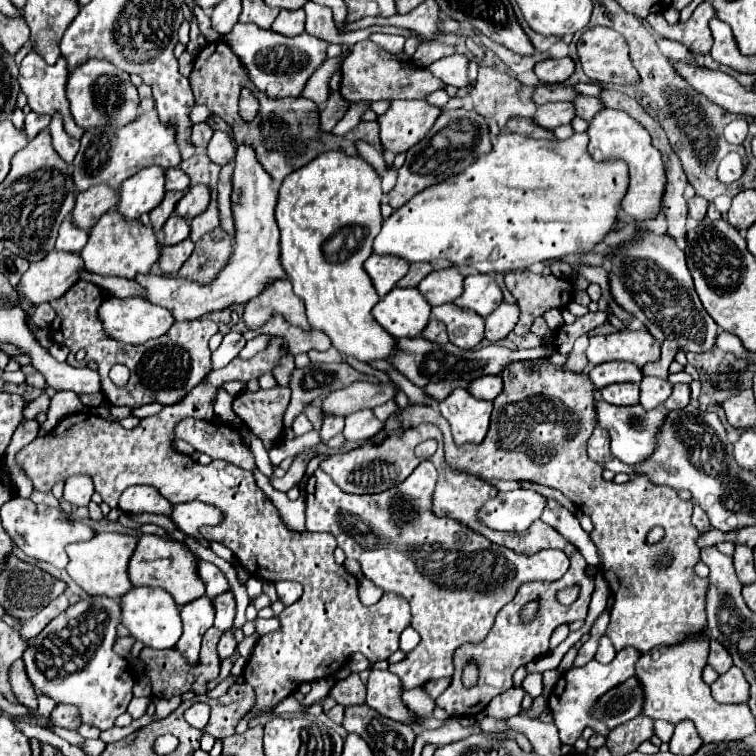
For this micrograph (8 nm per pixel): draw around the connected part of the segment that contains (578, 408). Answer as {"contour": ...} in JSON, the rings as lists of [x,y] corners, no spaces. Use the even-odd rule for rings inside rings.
{"contour":[[[548,357],[542,359],[538,365],[524,365],[524,363],[512,363],[502,371],[504,389],[502,393],[492,401],[494,411],[490,417],[490,429],[488,435],[480,445],[456,445],[450,427],[444,417],[440,417],[438,409],[432,405],[414,405],[410,409],[404,409],[400,413],[402,427],[408,429],[410,425],[420,423],[434,423],[446,443],[446,461],[454,469],[468,469],[474,475],[480,477],[494,477],[494,479],[514,479],[514,481],[532,481],[538,485],[554,487],[562,491],[582,513],[586,513],[592,523],[592,541],[598,547],[604,579],[608,581],[612,595],[614,595],[614,607],[610,613],[610,623],[606,629],[606,635],[614,643],[616,651],[622,651],[626,647],[638,649],[638,653],[648,653],[654,647],[670,647],[676,643],[682,643],[684,639],[692,635],[706,635],[706,589],[708,579],[700,579],[694,573],[694,565],[700,561],[700,549],[696,545],[698,531],[692,525],[692,501],[682,501],[678,493],[672,487],[654,485],[646,475],[632,477],[630,483],[616,485],[616,483],[604,483],[602,467],[592,461],[586,455],[586,443],[596,427],[594,417],[594,383],[588,375],[568,371],[564,367],[558,367],[548,361]],[[652,527],[662,527],[666,531],[666,537],[658,545],[646,543],[646,533]],[[656,555],[672,555],[670,565],[656,569]]]}

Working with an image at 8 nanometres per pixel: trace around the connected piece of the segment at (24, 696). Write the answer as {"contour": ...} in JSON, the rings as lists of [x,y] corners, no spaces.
{"contour":[[[18,659],[12,667],[10,667],[10,683],[12,683],[12,691],[18,699],[18,703],[26,705],[28,709],[36,709],[36,693],[34,693],[34,685],[30,683],[26,669],[24,669],[24,661]]]}

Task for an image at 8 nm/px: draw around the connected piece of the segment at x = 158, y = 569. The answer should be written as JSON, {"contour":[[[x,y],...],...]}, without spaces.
{"contour":[[[142,535],[138,539],[136,551],[130,559],[130,581],[134,587],[162,587],[166,589],[174,601],[182,607],[204,595],[204,583],[198,577],[198,559],[190,549],[180,541],[170,541],[158,535]]]}

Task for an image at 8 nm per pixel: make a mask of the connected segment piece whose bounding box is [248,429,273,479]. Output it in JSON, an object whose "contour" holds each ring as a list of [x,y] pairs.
{"contour":[[[248,429],[248,433],[250,433],[252,439],[251,450],[256,466],[264,475],[271,479],[273,476],[273,466],[269,460],[268,452],[264,449],[262,441],[260,441],[250,429]]]}

